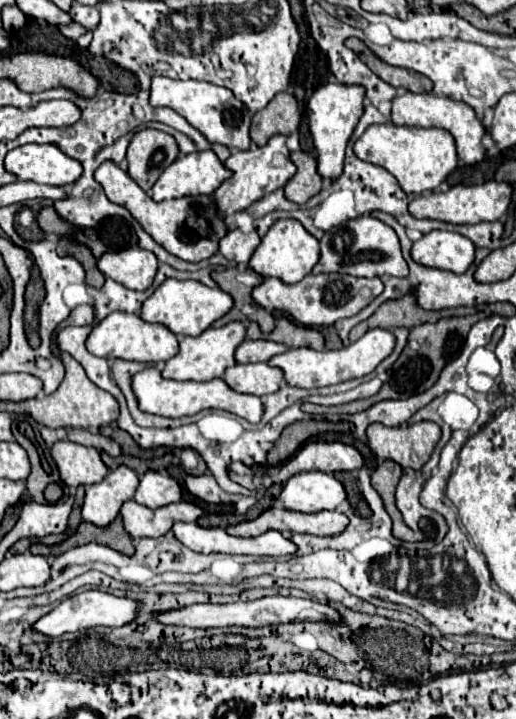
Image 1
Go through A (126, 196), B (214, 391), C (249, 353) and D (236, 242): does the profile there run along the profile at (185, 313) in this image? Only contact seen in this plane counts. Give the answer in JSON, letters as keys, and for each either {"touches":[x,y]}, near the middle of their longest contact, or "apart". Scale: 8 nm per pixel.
{"A":"apart","B":"apart","C":"apart","D":"apart"}

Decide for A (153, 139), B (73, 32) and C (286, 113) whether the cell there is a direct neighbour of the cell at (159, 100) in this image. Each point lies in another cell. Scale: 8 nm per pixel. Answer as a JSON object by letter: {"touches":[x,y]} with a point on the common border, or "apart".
{"A":"apart","B":"apart","C":{"touches":[249,129]}}

